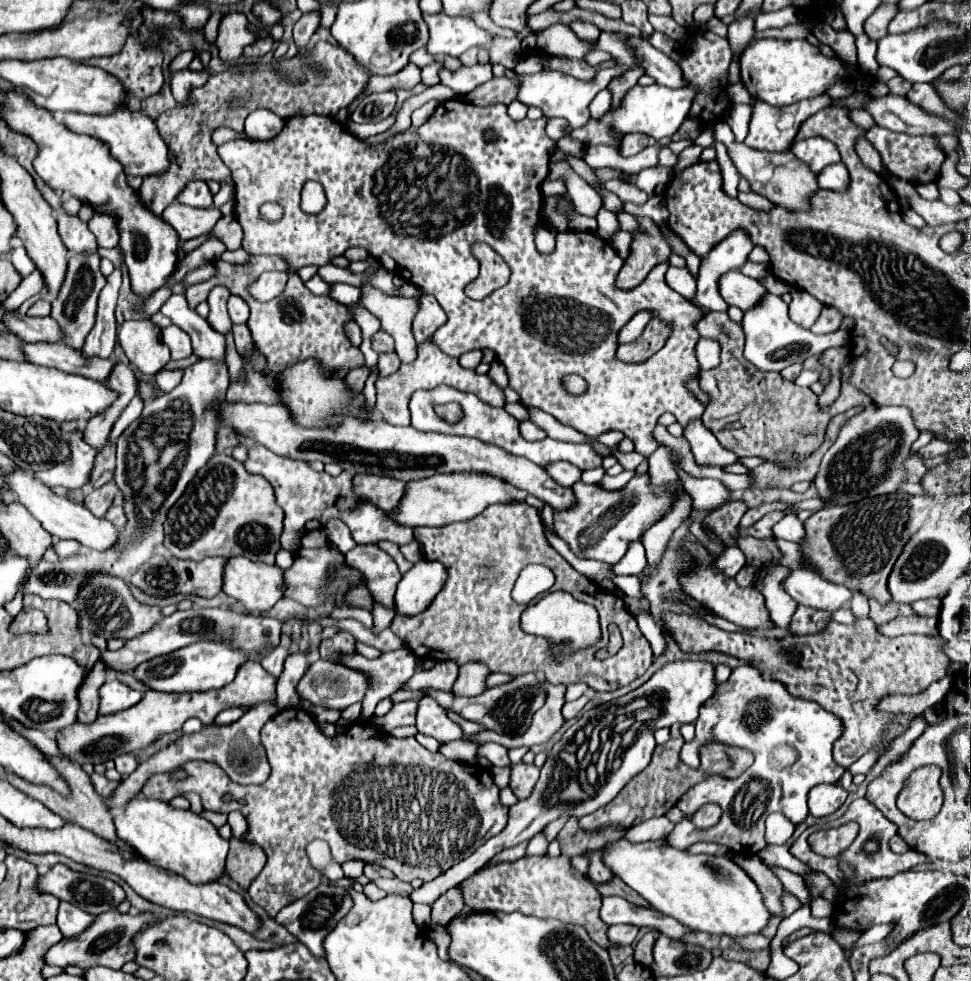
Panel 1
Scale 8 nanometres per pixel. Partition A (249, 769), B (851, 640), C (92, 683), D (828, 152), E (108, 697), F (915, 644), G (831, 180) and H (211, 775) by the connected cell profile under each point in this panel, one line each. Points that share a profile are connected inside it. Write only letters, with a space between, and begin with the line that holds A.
A
B F
C
D
E
G
H

